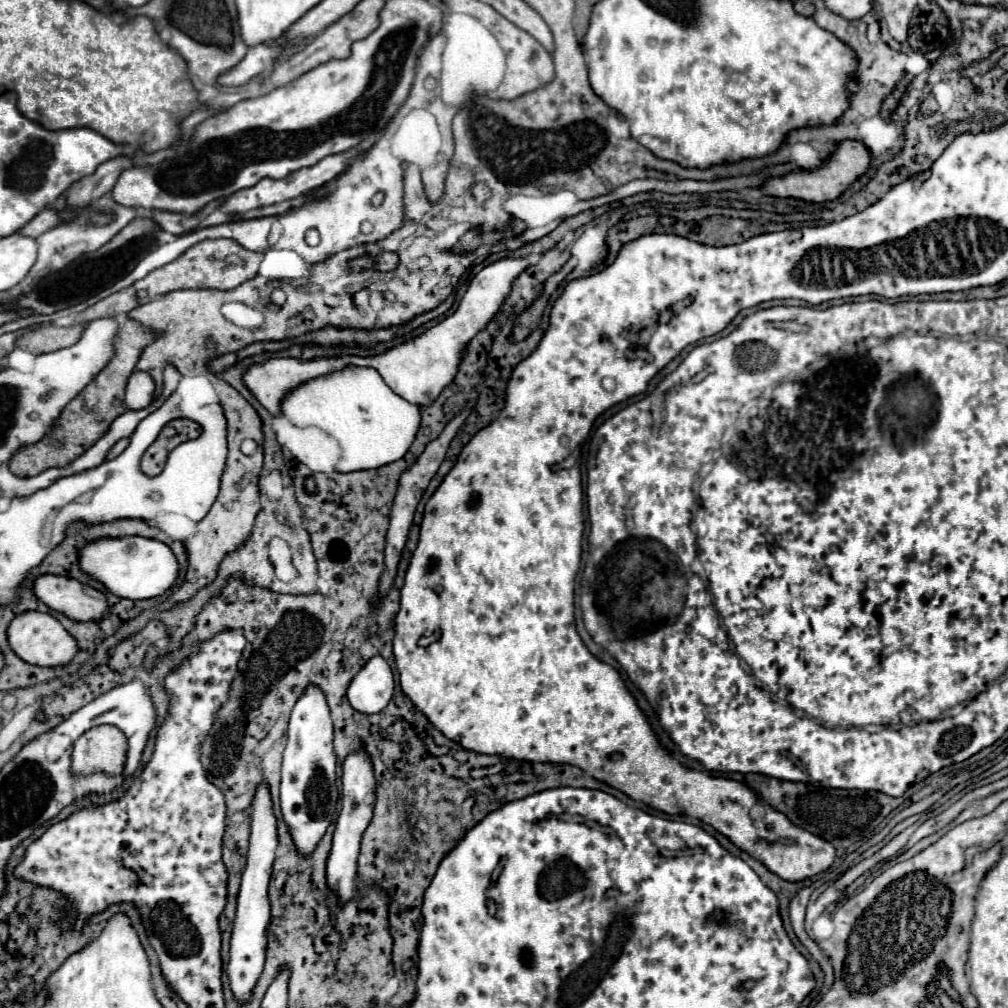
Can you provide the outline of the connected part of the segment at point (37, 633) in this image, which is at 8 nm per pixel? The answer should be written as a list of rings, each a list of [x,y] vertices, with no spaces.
[[[27,611],[17,615],[9,625],[9,645],[11,649],[27,663],[39,667],[65,667],[79,653],[79,643],[73,635],[65,631],[65,627],[49,613]]]

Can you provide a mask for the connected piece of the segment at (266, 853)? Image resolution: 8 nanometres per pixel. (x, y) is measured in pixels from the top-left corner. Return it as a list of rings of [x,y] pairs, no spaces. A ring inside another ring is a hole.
[[[261,785],[253,799],[253,813],[251,813],[251,839],[249,839],[249,853],[247,853],[247,867],[243,871],[241,889],[237,895],[237,915],[233,921],[233,935],[231,935],[231,959],[227,965],[227,975],[231,981],[231,989],[237,1001],[247,1001],[251,989],[257,983],[257,977],[263,971],[265,963],[265,949],[267,949],[267,927],[271,917],[269,907],[269,881],[271,881],[271,867],[275,861],[277,849],[277,821],[271,809],[271,797],[267,785]]]

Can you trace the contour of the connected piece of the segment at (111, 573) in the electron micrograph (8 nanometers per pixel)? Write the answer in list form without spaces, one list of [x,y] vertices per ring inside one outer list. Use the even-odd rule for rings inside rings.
[[[121,537],[121,539],[99,539],[85,549],[79,557],[81,569],[93,579],[101,581],[111,593],[125,599],[151,599],[169,591],[179,577],[179,563],[173,551],[155,539],[145,537]]]

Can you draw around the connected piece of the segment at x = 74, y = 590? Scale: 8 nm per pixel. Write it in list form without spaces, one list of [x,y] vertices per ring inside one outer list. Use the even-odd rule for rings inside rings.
[[[41,575],[35,581],[35,595],[49,609],[81,623],[101,621],[111,611],[101,591],[69,577]]]

